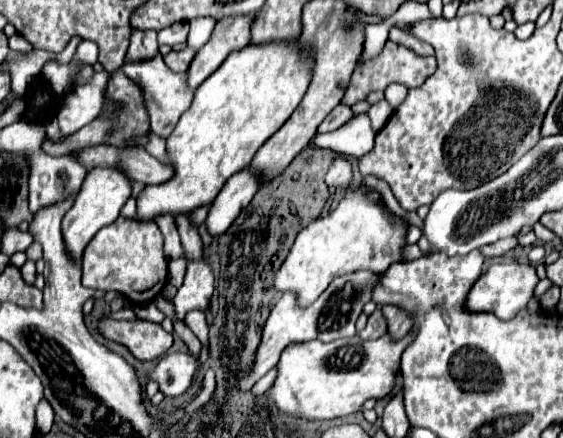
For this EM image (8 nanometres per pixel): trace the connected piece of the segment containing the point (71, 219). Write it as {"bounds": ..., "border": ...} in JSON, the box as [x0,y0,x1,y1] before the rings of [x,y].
{"bounds":[62,166,132,260],"border":[[[96,166],[86,174],[82,190],[80,190],[74,206],[66,212],[66,216],[62,220],[62,234],[64,234],[66,248],[72,254],[72,258],[78,258],[78,260],[82,258],[82,252],[88,246],[88,242],[94,238],[94,234],[120,216],[120,208],[126,204],[130,194],[132,194],[132,184],[120,168]]]}

